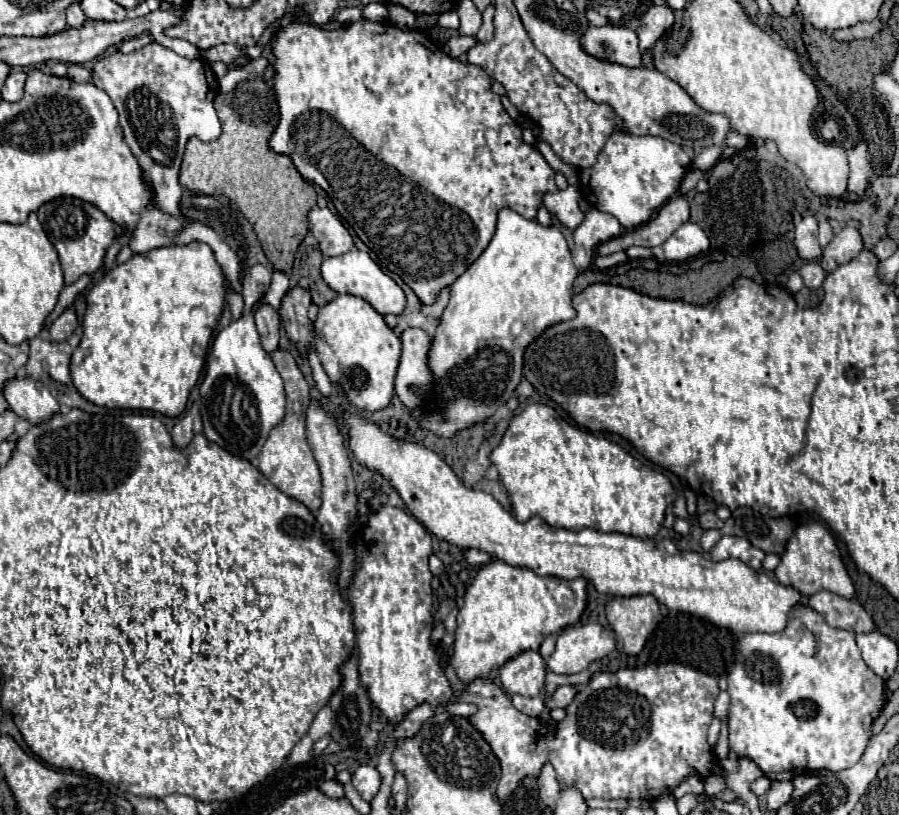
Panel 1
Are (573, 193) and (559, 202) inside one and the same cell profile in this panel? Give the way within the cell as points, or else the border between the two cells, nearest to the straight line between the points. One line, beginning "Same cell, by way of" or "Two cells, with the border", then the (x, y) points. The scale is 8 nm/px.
Same cell, by way of (566, 200)

